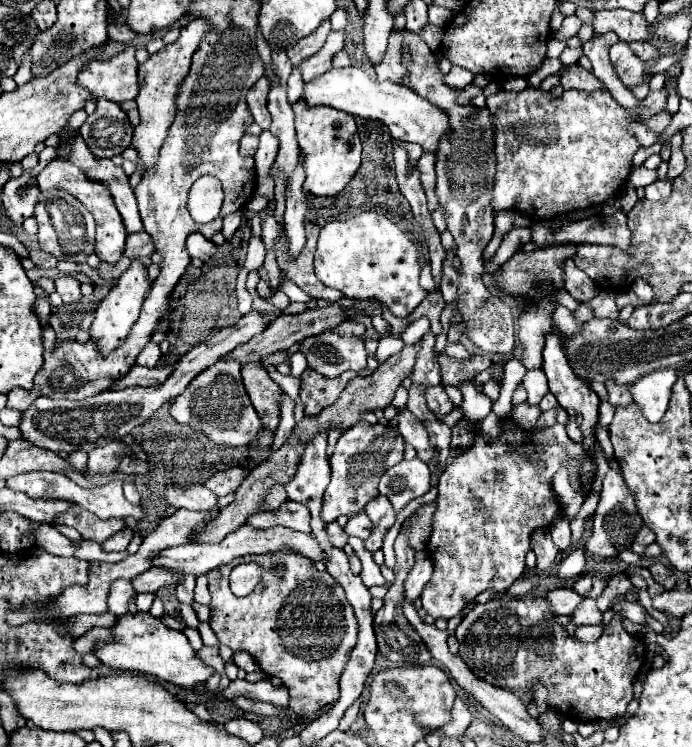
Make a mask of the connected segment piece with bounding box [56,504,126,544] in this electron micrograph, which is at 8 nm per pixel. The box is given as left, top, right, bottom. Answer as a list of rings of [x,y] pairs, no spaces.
[[[74,504],[68,512],[64,512],[64,516],[58,516],[56,522],[76,528],[84,540],[94,540],[98,544],[102,544],[104,540],[108,540],[112,534],[120,532],[126,526],[124,520],[118,518],[100,520],[96,514],[84,510],[80,504]]]

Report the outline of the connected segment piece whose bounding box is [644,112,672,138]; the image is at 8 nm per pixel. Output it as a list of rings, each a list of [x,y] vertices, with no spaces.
[[[662,112],[662,114],[658,114],[658,116],[654,116],[654,118],[650,118],[650,120],[646,120],[644,124],[650,128],[650,130],[654,130],[654,134],[658,134],[660,138],[662,138],[662,134],[664,134],[664,130],[666,130],[666,126],[670,124],[670,114],[666,114],[666,112]]]

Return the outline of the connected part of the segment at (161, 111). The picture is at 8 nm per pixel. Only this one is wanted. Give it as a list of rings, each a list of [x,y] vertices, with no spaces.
[[[192,20],[188,26],[182,28],[180,38],[174,44],[166,44],[160,52],[152,54],[144,64],[138,68],[140,78],[140,92],[138,92],[138,112],[140,112],[140,124],[134,128],[134,140],[132,146],[138,150],[140,160],[144,166],[152,166],[158,158],[158,152],[162,148],[164,138],[168,136],[168,128],[172,124],[172,118],[176,116],[176,94],[180,90],[180,82],[186,78],[190,70],[190,60],[194,50],[198,48],[200,40],[208,32],[206,20]]]

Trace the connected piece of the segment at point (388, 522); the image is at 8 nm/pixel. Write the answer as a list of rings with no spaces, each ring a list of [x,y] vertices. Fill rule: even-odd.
[[[378,496],[374,500],[370,500],[364,508],[364,512],[368,514],[368,518],[372,520],[372,534],[370,538],[365,540],[365,547],[370,552],[376,552],[382,548],[382,542],[384,542],[384,536],[388,534],[388,530],[394,526],[396,522],[396,512],[390,504],[390,500],[386,496]]]

